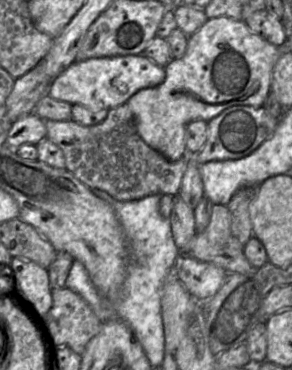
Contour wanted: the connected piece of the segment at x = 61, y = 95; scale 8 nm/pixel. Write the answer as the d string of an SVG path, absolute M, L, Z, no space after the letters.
M140 55L90 58L75 61L53 79L47 94L55 100L79 104L91 110L110 110L127 103L131 96L145 88L153 88L165 80L165 69Z

